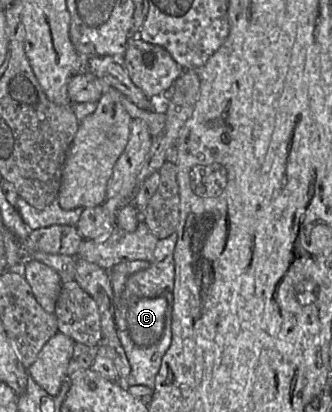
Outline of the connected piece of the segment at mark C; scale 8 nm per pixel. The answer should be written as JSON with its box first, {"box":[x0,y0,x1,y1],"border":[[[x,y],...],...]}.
{"box":[116,233,177,389],"border":[[[177,233],[158,241],[155,260],[141,271],[128,275],[124,290],[116,298],[117,334],[129,360],[131,372],[126,380],[116,380],[124,387],[145,385],[154,389],[162,358],[172,342],[172,302],[175,282],[174,251]]]}

